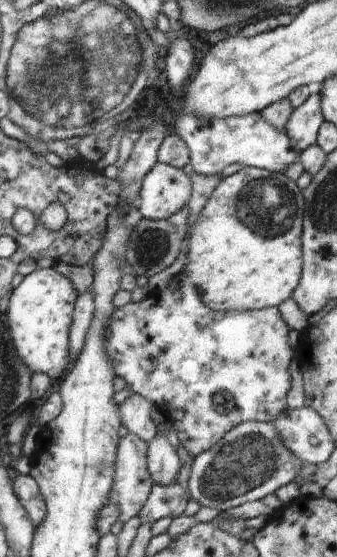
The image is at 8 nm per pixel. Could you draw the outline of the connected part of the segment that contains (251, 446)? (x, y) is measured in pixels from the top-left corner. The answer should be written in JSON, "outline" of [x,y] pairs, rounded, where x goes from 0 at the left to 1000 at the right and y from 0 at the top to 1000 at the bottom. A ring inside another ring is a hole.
{"outline":[[[766,756],[715,758],[680,772],[647,797],[611,811],[576,819],[573,826],[573,844],[567,844],[558,865],[564,896],[579,898],[593,910],[620,910],[656,916],[656,919],[703,912],[730,901],[774,898],[792,889],[816,885],[837,873],[872,864],[887,844],[902,837],[869,811],[858,811],[840,801],[834,786],[822,783],[822,776],[810,768],[810,759]]]}

